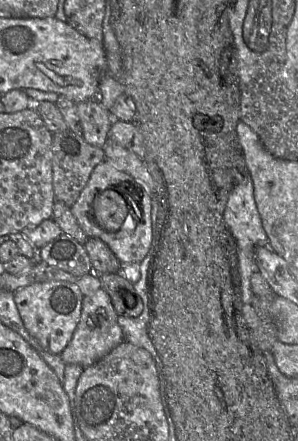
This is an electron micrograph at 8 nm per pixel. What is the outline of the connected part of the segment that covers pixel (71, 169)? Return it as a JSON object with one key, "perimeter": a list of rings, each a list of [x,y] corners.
{"perimeter":[[[65,130],[53,135],[52,172],[55,199],[71,206],[77,201],[86,186],[94,168],[106,160],[104,148],[96,147],[85,141],[82,134]]]}

